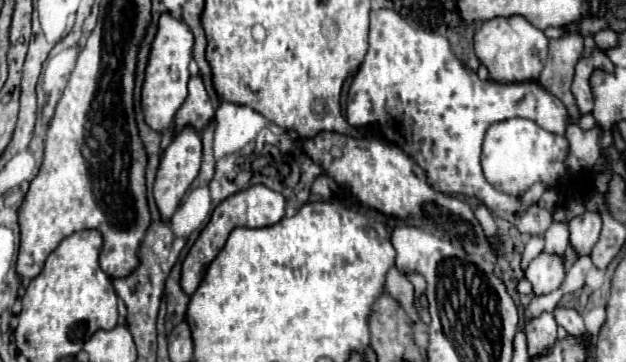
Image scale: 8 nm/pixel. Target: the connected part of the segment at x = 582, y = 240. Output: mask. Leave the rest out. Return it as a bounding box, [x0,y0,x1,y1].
[570,212,602,256]

